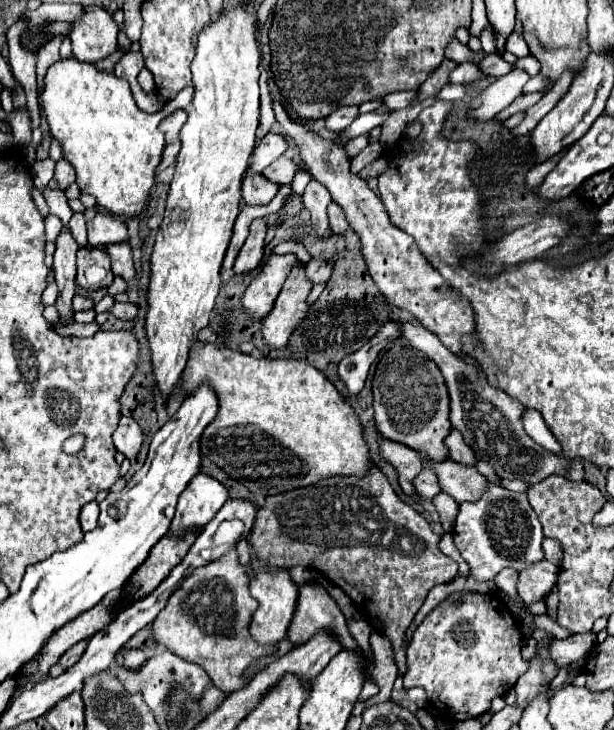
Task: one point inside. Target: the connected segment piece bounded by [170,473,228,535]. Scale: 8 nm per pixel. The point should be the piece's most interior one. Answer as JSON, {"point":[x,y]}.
{"point":[203,496]}

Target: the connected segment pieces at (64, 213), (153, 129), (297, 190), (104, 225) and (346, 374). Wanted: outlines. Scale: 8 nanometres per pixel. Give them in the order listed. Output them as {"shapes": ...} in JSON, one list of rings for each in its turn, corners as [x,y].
{"shapes":[[[[46,188],[42,194],[50,209],[50,213],[58,216],[63,225],[68,227],[73,212],[67,203],[68,199],[65,193],[61,190]]],[[[70,57],[48,67],[38,101],[50,125],[52,137],[60,141],[64,159],[70,161],[76,169],[76,183],[80,191],[94,195],[100,207],[130,217],[142,211],[154,185],[154,169],[164,149],[164,133],[158,129],[158,123],[176,109],[186,108],[192,99],[192,91],[192,87],[186,87],[180,95],[167,102],[161,111],[153,114],[142,113],[132,97],[126,79],[120,79],[110,71],[102,71],[94,63],[82,63],[76,57]]],[[[299,165],[292,181],[293,192],[297,195],[302,195],[311,179],[310,173],[305,171],[302,165]]],[[[98,213],[90,223],[86,223],[86,227],[88,227],[88,243],[94,247],[130,241],[126,223],[120,219],[112,219],[106,213]]],[[[386,323],[362,349],[352,355],[346,355],[340,361],[338,377],[352,397],[356,397],[364,389],[370,365],[376,361],[380,349],[386,347],[388,341],[392,341],[394,337],[398,337],[398,323]]]]}

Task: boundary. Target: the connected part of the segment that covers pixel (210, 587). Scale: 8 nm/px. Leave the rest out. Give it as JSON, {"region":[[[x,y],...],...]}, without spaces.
{"region":[[[232,549],[224,557],[194,569],[194,573],[186,577],[168,599],[168,605],[150,623],[150,639],[186,661],[198,663],[210,675],[212,685],[224,693],[232,693],[244,687],[240,675],[252,659],[278,649],[278,645],[258,647],[250,637],[248,625],[254,607],[258,607],[258,601],[250,595],[250,577],[246,567],[238,563],[236,549]]]}

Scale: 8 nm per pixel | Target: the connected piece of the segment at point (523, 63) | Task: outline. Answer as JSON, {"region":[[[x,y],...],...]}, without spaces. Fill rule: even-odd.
{"region":[[[534,55],[524,57],[524,59],[518,59],[518,61],[516,61],[516,67],[524,67],[532,77],[534,77],[534,75],[538,75],[538,73],[540,73],[540,69],[542,69],[540,61],[538,61]]]}

